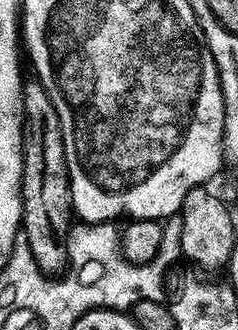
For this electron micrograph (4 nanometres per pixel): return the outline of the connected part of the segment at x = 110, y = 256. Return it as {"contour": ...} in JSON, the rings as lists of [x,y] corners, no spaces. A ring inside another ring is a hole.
{"contour":[[[180,215],[169,216],[162,224],[162,232],[160,238],[160,248],[157,251],[156,257],[152,258],[151,262],[144,264],[120,264],[120,267],[114,268],[115,262],[119,261],[119,253],[117,245],[114,243],[100,246],[93,244],[89,252],[76,252],[75,260],[97,261],[105,264],[106,270],[101,273],[101,276],[93,282],[81,281],[80,276],[75,270],[69,271],[62,280],[65,284],[74,284],[74,288],[78,288],[78,292],[98,292],[98,302],[102,307],[105,307],[108,298],[115,300],[114,310],[129,309],[131,304],[138,300],[148,301],[163,301],[164,295],[164,276],[168,266],[174,263],[177,259],[180,260],[182,253],[182,218]],[[102,292],[106,292],[107,296],[102,296]]]}

